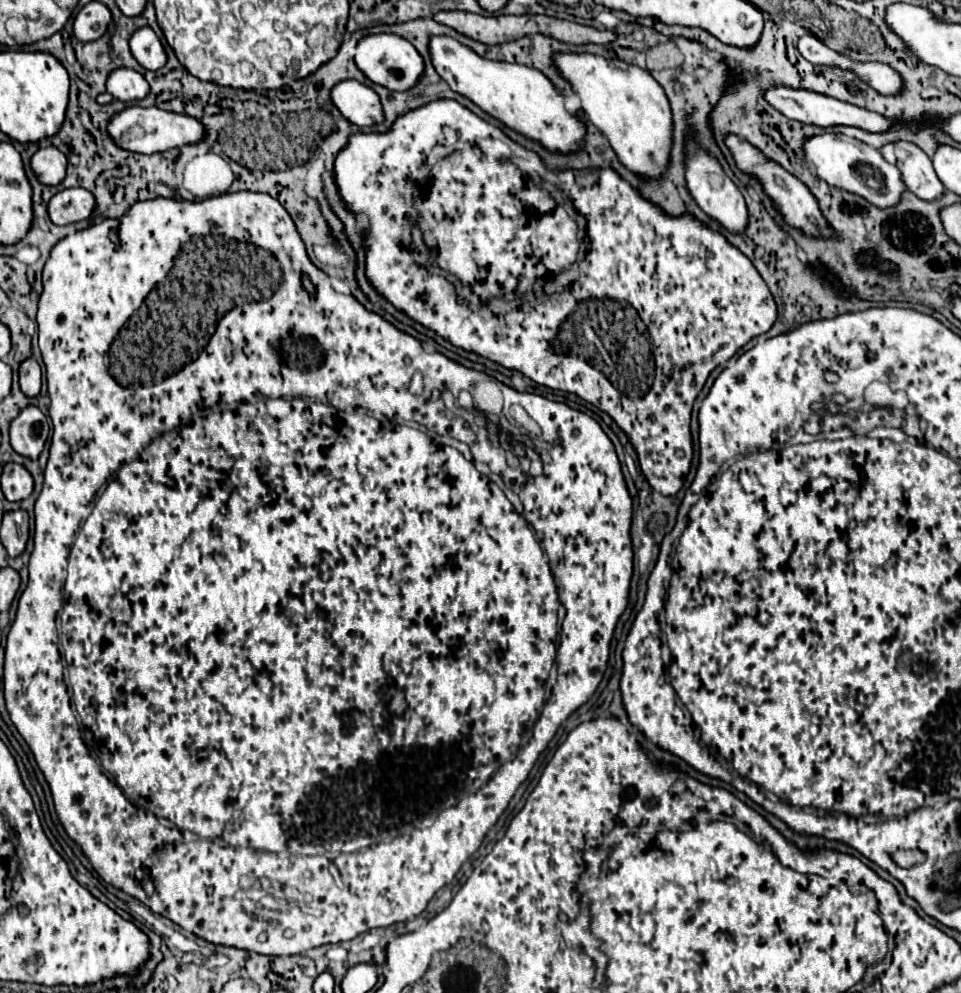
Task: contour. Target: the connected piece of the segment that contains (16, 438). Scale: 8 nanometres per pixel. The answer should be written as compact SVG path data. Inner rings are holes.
M24 407L18 417L10 423L10 443L12 449L30 459L38 459L48 439L48 419L36 407Z

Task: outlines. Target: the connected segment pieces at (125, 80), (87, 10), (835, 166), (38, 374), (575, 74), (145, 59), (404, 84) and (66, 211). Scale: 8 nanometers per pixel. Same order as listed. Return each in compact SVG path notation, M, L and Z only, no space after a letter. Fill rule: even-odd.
M124 67L110 73L106 87L114 99L124 103L144 99L150 93L150 85L140 73L134 69L124 69Z
M90 1L74 17L74 37L84 43L96 41L106 33L110 21L112 21L112 15L108 7L102 5L100 1Z
M826 131L820 135L812 135L804 141L802 151L804 151L804 161L814 167L814 173L820 179L824 179L832 187L840 187L840 189L860 195L866 201L874 203L876 207L890 207L898 203L900 193L906 189L900 179L900 171L894 165L886 163L882 153L876 147L870 147L842 133Z
M34 357L26 359L24 363L20 363L20 371L18 371L18 381L20 381L20 389L24 395L28 397L38 397L40 387L42 387L42 369L36 363Z
M560 53L554 63L580 95L584 113L610 141L620 163L638 177L660 179L668 169L672 149L672 111L662 85L646 69L626 65L620 59L608 61L590 53Z
M150 27L138 29L130 39L134 59L148 71L156 71L166 65L166 51Z
M378 33L378 35L368 35L364 37L358 47L356 47L356 65L360 71L374 83L388 87L392 91L408 91L412 89L420 77L424 75L424 59L416 51L416 47L406 41L400 35L388 35L388 33Z
M82 187L64 189L64 191L56 193L48 203L50 219L56 225L68 225L68 223L84 221L92 215L94 209L96 209L94 195Z

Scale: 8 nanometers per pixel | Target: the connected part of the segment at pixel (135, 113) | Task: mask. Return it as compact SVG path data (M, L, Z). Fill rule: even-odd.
M138 105L128 107L122 113L114 115L108 123L108 133L116 141L116 145L134 153L158 153L182 145L196 145L206 137L204 125L190 115L162 111L158 107L138 107Z

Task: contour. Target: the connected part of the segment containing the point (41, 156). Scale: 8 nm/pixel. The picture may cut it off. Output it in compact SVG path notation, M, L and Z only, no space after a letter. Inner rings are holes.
M46 147L46 149L38 149L32 155L32 171L36 173L38 181L44 185L58 185L64 181L66 177L66 155L62 151L58 151L56 147Z

